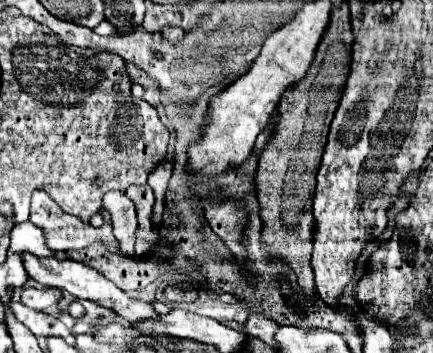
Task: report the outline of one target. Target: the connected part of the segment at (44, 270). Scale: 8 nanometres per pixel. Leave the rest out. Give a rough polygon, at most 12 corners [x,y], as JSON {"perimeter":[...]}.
{"perimeter":[[23,253],[41,285],[97,301],[129,323],[157,317],[109,279],[73,259]]}

